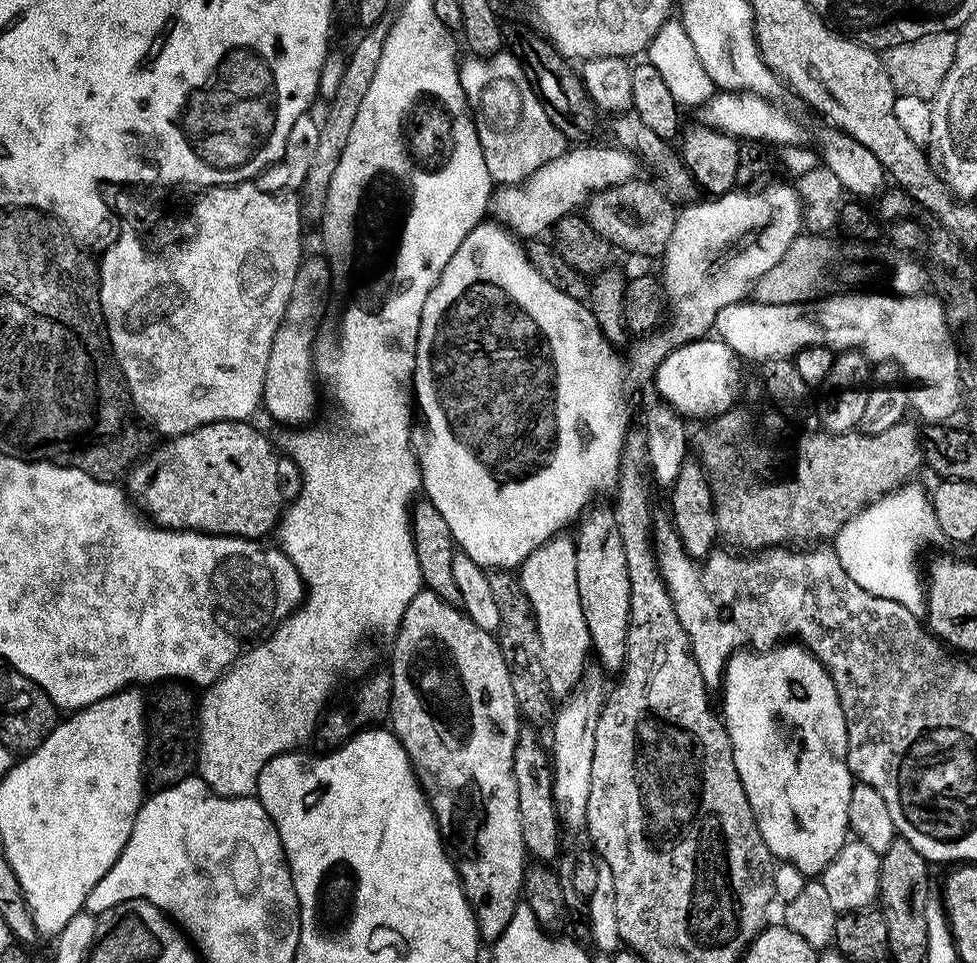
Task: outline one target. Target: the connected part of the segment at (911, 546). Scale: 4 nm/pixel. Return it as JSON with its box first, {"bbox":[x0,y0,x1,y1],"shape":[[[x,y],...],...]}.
{"bbox":[832,482,944,615],"shape":[[[909,482],[901,488],[897,488],[890,495],[884,495],[882,499],[870,503],[862,511],[848,520],[840,528],[838,535],[832,542],[833,551],[842,563],[842,568],[855,583],[875,597],[894,600],[901,606],[905,606],[910,612],[919,615],[925,607],[926,596],[924,584],[916,568],[916,556],[920,550],[930,544],[942,544],[944,532],[938,526],[937,516],[933,512],[931,499],[927,489],[925,490],[917,482]]]}

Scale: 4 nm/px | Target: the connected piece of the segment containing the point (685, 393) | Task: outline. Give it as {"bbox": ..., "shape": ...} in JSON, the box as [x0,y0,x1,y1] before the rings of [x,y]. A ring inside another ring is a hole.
{"bbox":[654,338,740,418],"shape":[[[705,338],[682,344],[656,367],[654,385],[656,384],[657,390],[660,391],[659,399],[684,418],[721,416],[737,403],[736,395],[740,392],[740,368],[736,363],[736,353],[719,338]]]}

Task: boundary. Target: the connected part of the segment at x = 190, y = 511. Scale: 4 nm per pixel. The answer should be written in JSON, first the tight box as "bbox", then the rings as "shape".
{"bbox":[126,420,286,541],"shape":[[[223,420],[197,428],[184,436],[165,439],[161,448],[154,449],[144,461],[141,459],[131,465],[126,476],[127,495],[134,501],[135,507],[159,527],[259,541],[272,527],[273,531],[279,525],[286,499],[284,476],[280,473],[281,457],[274,444],[272,449],[271,442],[254,425],[247,420]]]}

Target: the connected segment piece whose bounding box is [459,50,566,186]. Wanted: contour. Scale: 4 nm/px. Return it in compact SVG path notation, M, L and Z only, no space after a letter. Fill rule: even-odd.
M501 50L494 56L472 56L468 61L459 65L460 85L474 105L474 119L478 140L482 142L482 152L486 158L486 166L490 170L493 181L500 186L519 186L527 181L543 166L558 158L566 151L566 141L546 118L546 110L542 110L542 102L534 94L530 82L524 73L520 61L511 51Z

